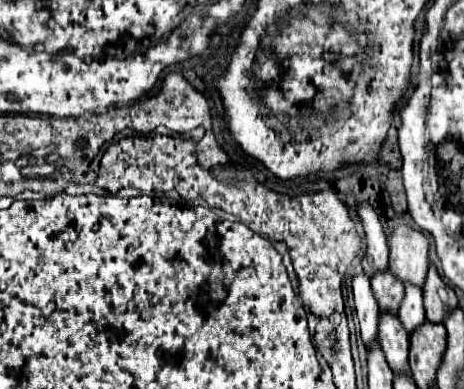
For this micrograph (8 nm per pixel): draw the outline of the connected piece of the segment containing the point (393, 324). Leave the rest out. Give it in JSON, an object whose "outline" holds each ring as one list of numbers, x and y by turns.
{"outline":[[383,310,379,318,379,342,385,350,385,358,393,372,407,372,409,370,409,336,401,326,397,314]]}

